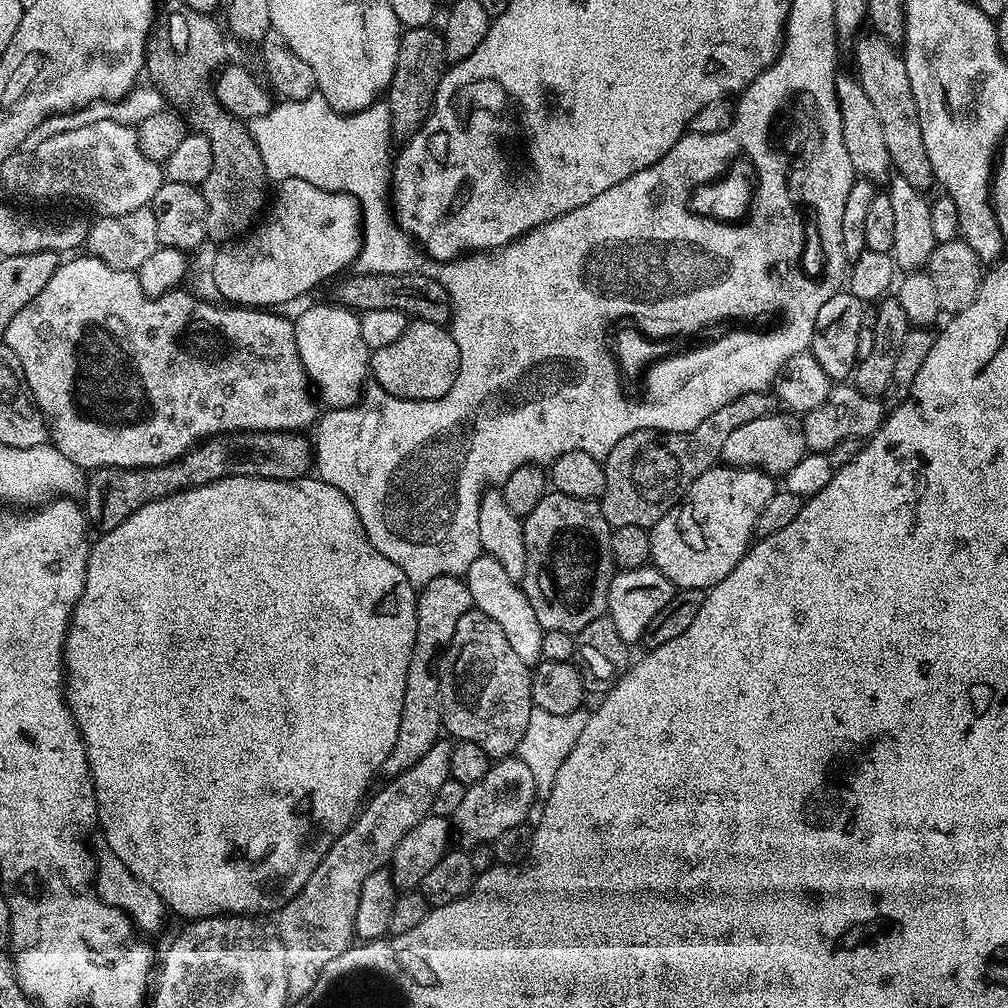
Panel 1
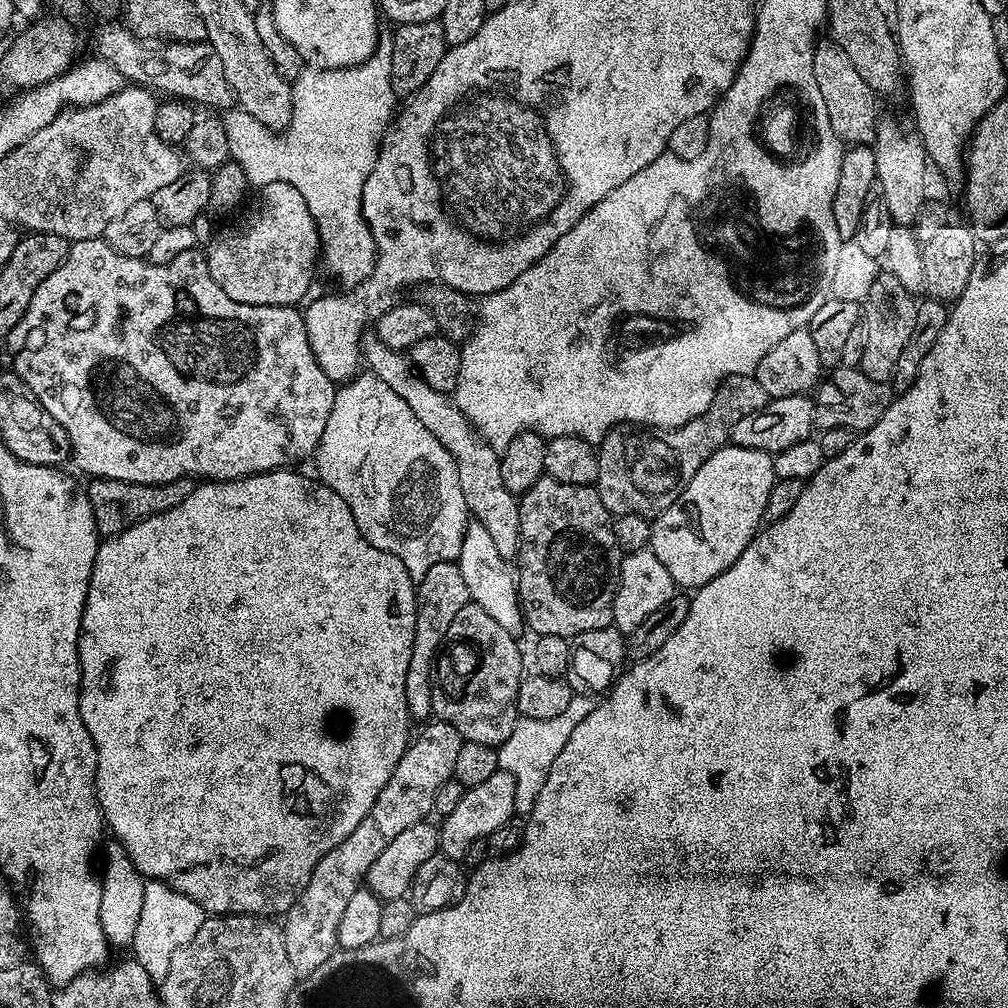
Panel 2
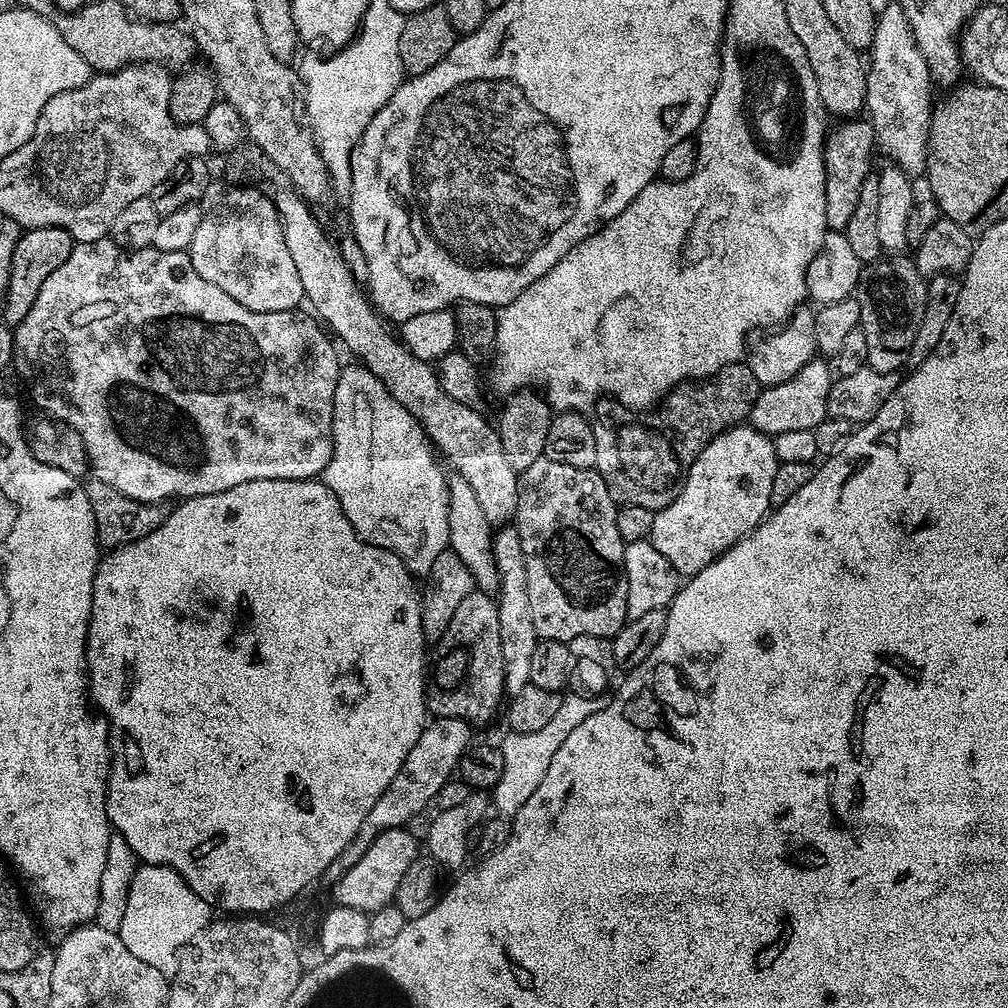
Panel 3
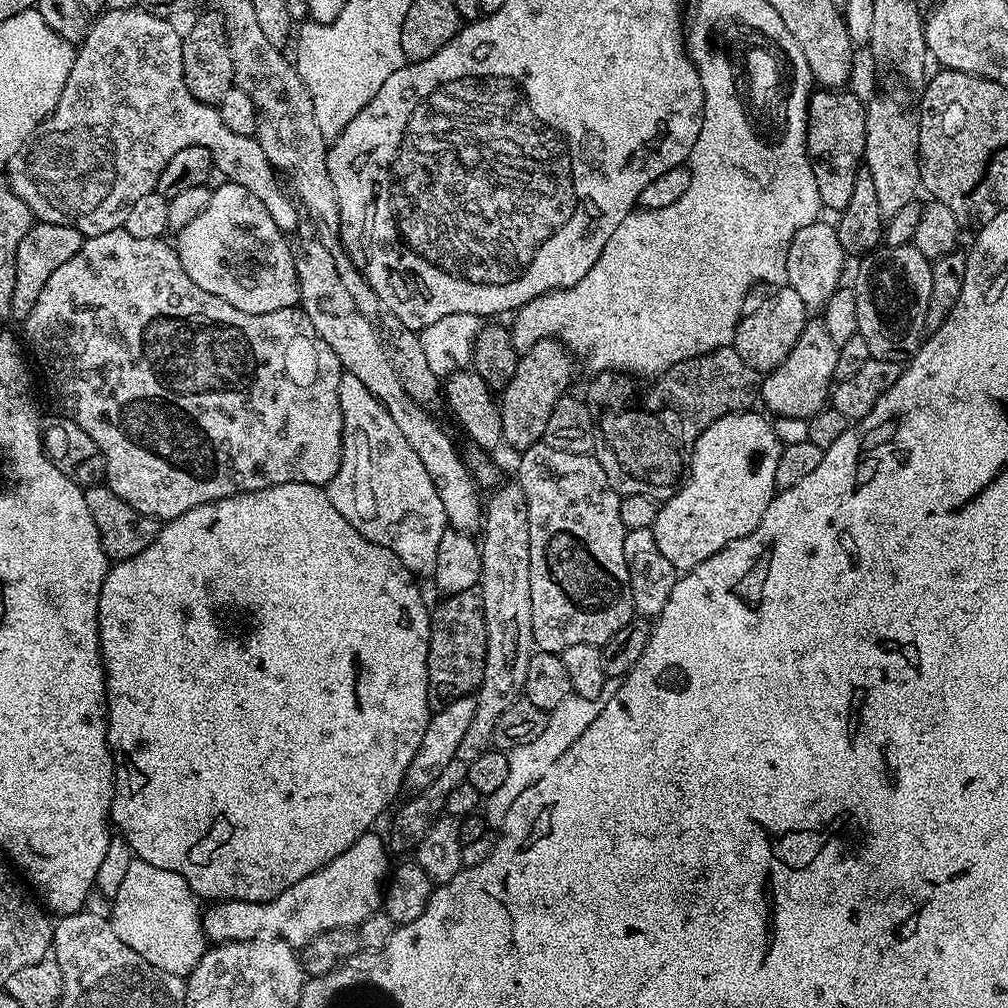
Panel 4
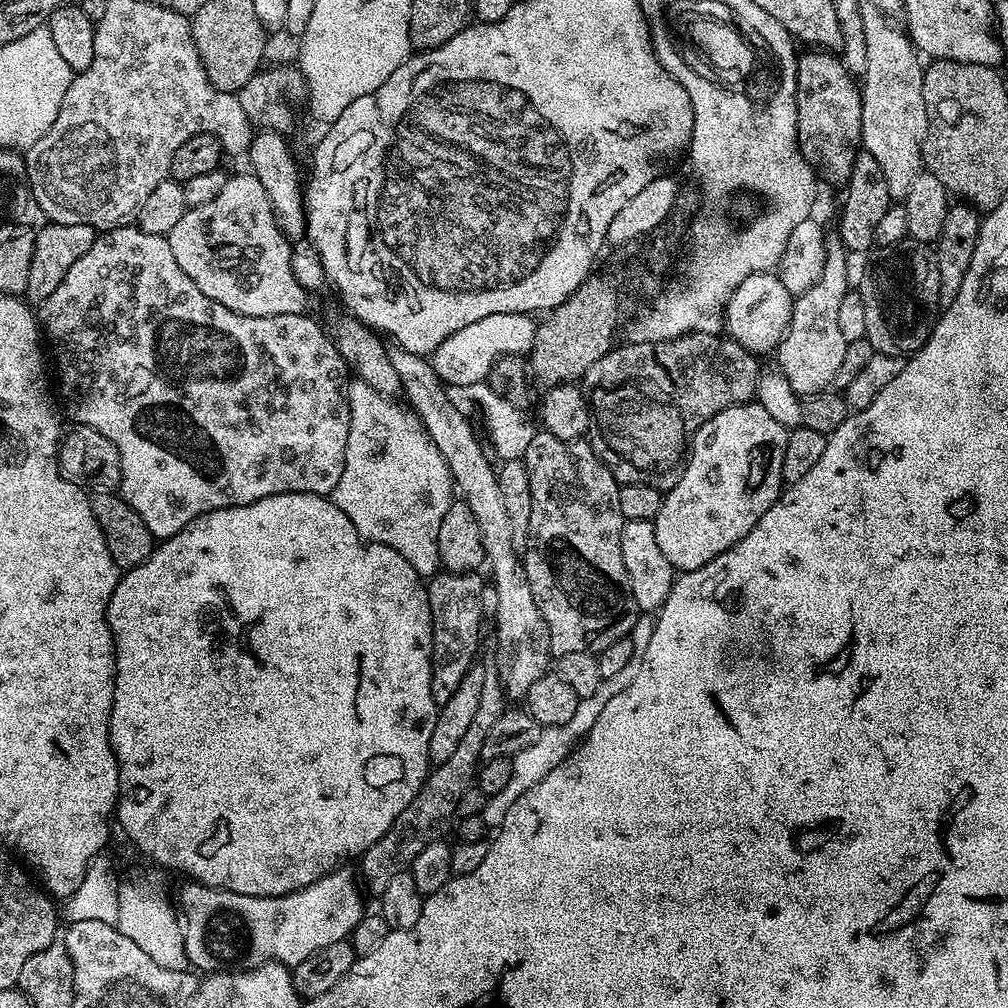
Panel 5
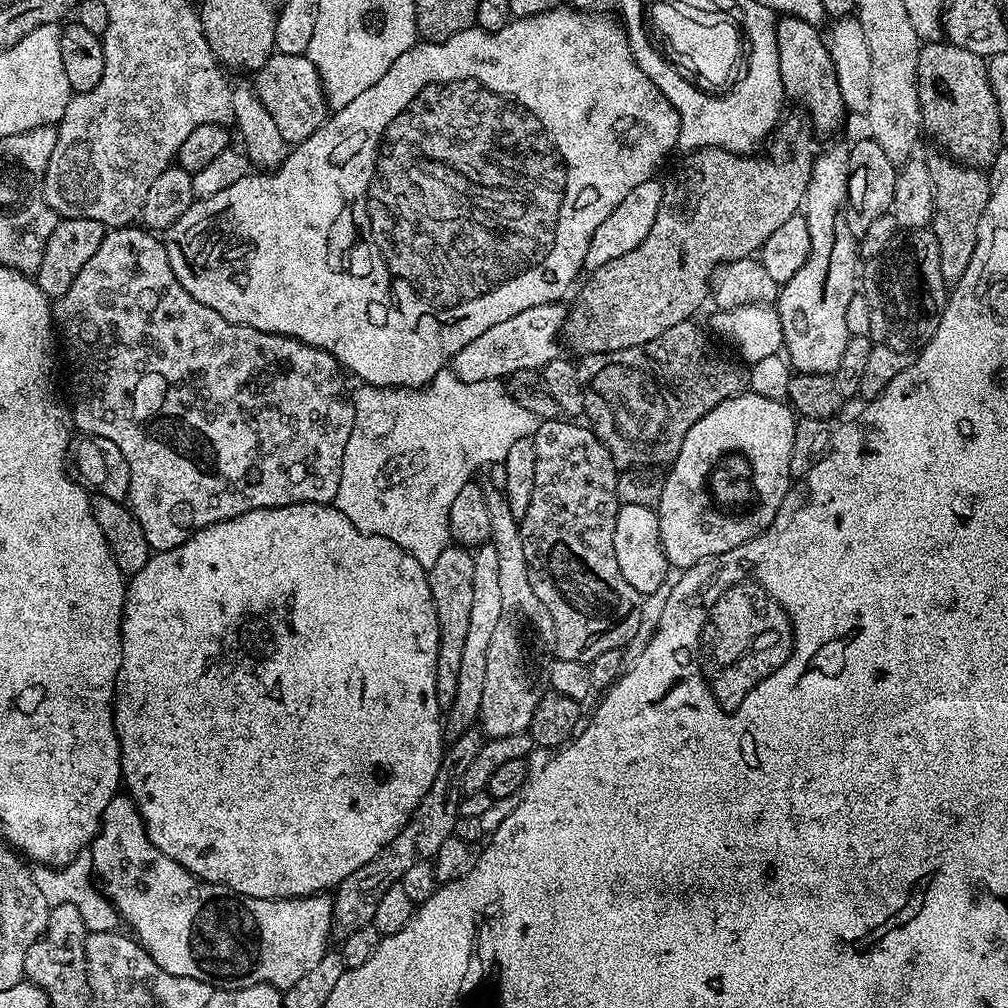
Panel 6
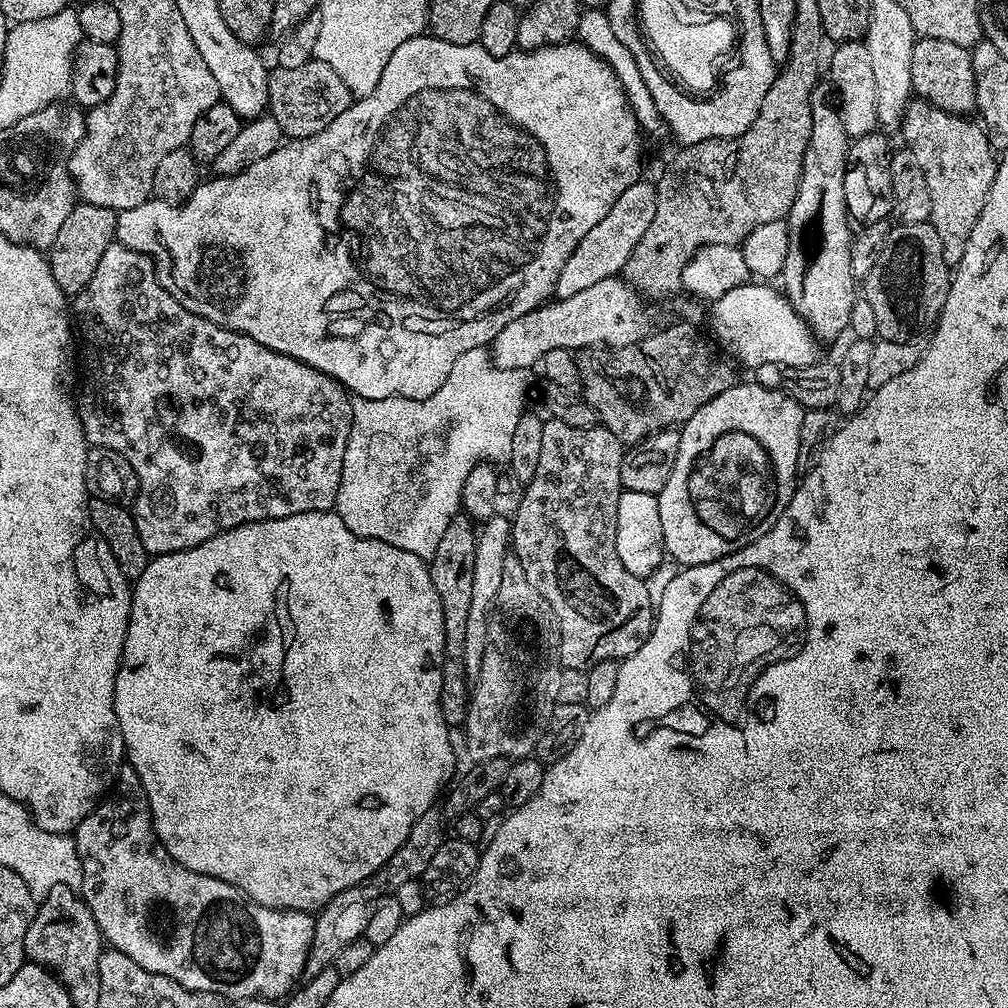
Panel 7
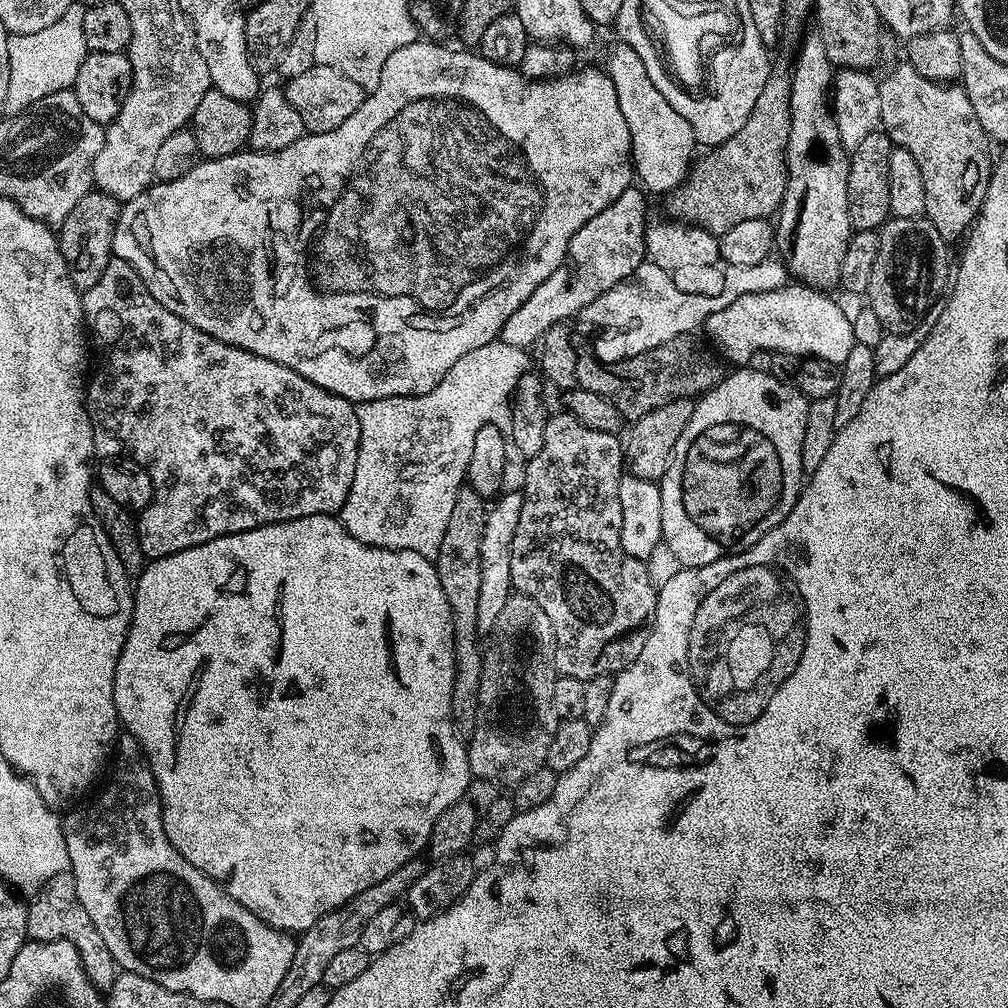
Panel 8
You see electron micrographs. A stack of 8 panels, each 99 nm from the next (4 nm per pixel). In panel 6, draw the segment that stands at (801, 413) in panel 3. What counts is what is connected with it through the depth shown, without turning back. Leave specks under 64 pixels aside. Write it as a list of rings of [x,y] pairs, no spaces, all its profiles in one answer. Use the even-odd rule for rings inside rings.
[[[836,144],[813,159],[810,186],[802,205],[810,232],[810,254],[806,254],[802,270],[798,270],[798,274],[794,274],[794,278],[790,278],[790,282],[779,289],[774,301],[782,322],[786,360],[796,372],[832,376],[838,370],[838,362],[842,362],[842,354],[846,351],[849,337],[846,330],[846,310],[850,307],[850,298],[858,294],[858,240],[848,225],[848,154],[847,147]]]

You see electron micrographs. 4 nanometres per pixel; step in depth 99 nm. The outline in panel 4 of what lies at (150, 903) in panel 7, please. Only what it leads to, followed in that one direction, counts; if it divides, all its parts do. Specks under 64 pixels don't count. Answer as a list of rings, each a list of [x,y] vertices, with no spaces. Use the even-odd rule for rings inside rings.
[[[369,830],[364,832],[362,835],[355,840],[342,854],[338,854],[338,858],[334,858],[326,866],[322,866],[314,874],[310,874],[306,878],[302,878],[302,882],[294,882],[294,886],[290,886],[290,890],[286,890],[282,894],[278,894],[278,898],[273,900],[267,900],[259,904],[258,902],[238,902],[237,900],[221,900],[213,903],[211,906],[203,909],[203,923],[204,923],[204,934],[207,939],[211,941],[213,945],[217,944],[228,944],[232,940],[285,940],[287,944],[292,945],[293,948],[300,950],[303,949],[304,945],[309,944],[311,940],[318,934],[322,934],[326,930],[334,930],[335,928],[346,928],[349,930],[355,929],[360,925],[363,920],[370,918],[370,914],[381,911],[382,901],[384,898],[384,890],[386,887],[386,881],[390,876],[390,864],[388,868],[388,856],[390,857],[390,848],[380,836],[375,836],[375,831]]]

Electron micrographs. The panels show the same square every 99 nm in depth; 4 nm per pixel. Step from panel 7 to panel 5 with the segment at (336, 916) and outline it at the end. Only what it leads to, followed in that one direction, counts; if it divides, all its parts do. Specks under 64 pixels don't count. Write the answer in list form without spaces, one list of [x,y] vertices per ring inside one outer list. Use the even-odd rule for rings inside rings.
[[[485,671],[478,711],[474,713],[466,735],[462,737],[462,742],[458,742],[454,754],[446,758],[446,762],[435,765],[429,771],[414,802],[410,802],[410,806],[406,806],[406,810],[398,814],[394,826],[390,826],[390,830],[386,830],[386,834],[382,834],[382,838],[378,838],[378,842],[374,842],[374,846],[367,848],[359,857],[361,872],[359,875],[362,880],[364,875],[372,894],[386,890],[386,882],[390,882],[394,874],[405,871],[414,862],[414,858],[418,858],[418,854],[422,854],[422,850],[430,846],[430,842],[439,840],[445,835],[443,832],[447,830],[448,823],[450,828],[457,815],[458,798],[462,798],[462,794],[466,794],[466,790],[473,787],[474,777],[478,771],[477,765],[481,763],[482,742],[486,742],[486,734],[490,734],[494,722],[498,722],[498,718],[505,711],[506,697],[501,673]]]

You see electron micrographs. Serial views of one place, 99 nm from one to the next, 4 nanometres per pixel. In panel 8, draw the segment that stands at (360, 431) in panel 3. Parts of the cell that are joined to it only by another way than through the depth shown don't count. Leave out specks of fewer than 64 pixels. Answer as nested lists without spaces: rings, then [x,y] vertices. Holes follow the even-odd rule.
[[[493,342],[486,346],[478,346],[478,350],[470,350],[470,354],[458,358],[454,366],[448,368],[446,378],[421,396],[387,396],[377,400],[366,400],[355,405],[358,416],[358,428],[361,430],[361,440],[358,442],[357,465],[354,466],[354,478],[350,483],[350,494],[341,506],[338,519],[347,532],[358,542],[366,542],[370,546],[379,548],[393,548],[394,550],[414,550],[418,554],[434,558],[442,546],[442,537],[446,535],[446,525],[450,522],[450,514],[454,514],[454,498],[458,498],[458,490],[465,487],[468,467],[470,466],[470,453],[474,450],[474,438],[478,438],[478,430],[482,426],[493,423],[496,416],[507,417],[510,412],[510,401],[516,391],[518,378],[529,375],[534,360],[528,357],[529,353],[522,348],[515,348],[503,342]]]

